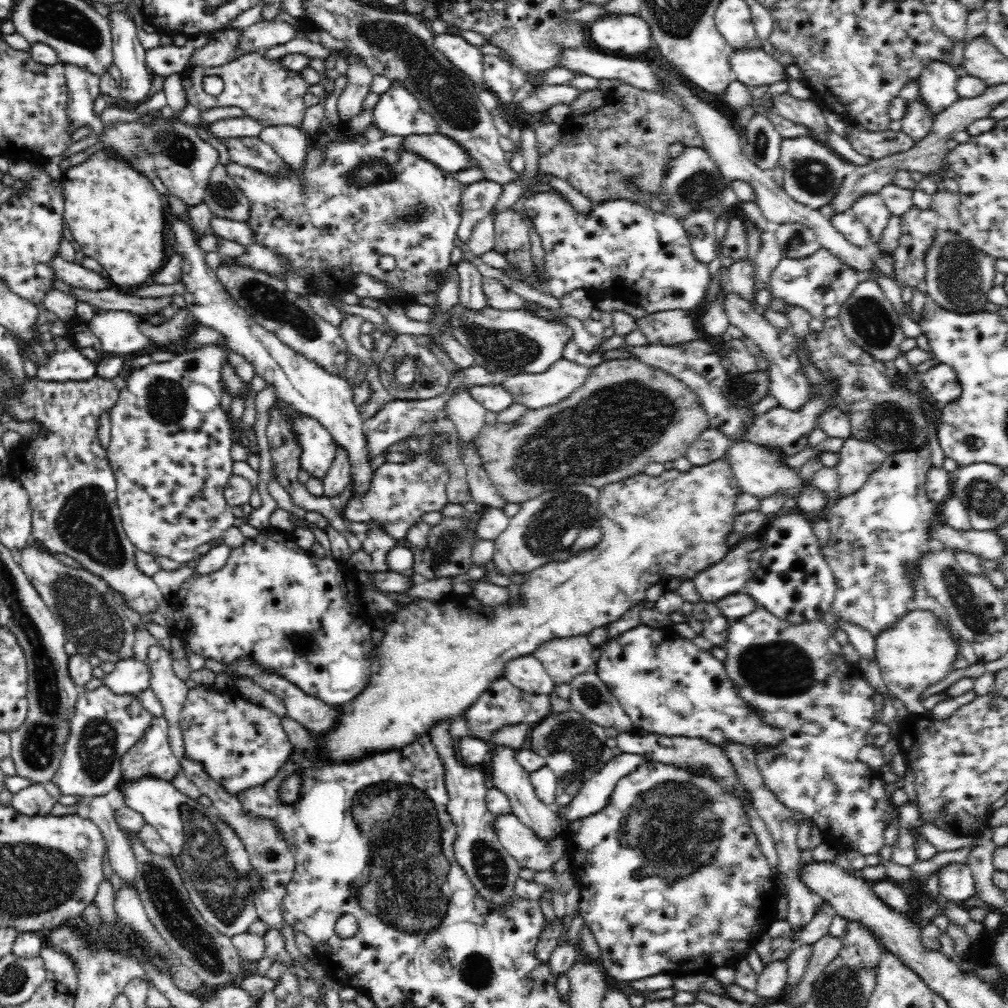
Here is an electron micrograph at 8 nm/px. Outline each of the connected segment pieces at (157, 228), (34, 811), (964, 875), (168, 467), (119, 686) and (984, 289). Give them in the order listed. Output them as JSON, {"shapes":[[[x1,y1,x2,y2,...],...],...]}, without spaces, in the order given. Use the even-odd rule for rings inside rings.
{"shapes":[[[107,148,98,150,89,159,70,167,60,176,62,195,64,195,64,220,72,233,73,239,80,244,85,256,98,261,108,273,108,280,115,288,122,290,140,287,153,278,168,260,164,251,164,230,166,218,162,196,156,190,150,177,134,170]],[[33,784,13,794,11,806,18,813,26,816,51,816,57,799,46,792,40,784]],[[948,863,937,870,941,899,969,902,975,899,976,882,967,864]],[[208,344,198,350,184,351,176,355,167,362,153,362,147,366,135,369,129,376,126,386,120,390,119,398,116,405,111,409,111,432,110,442,107,448,108,460,110,461,114,476,117,482,117,504,121,514,121,521,128,535,128,538,137,551,146,552,158,556,166,556,179,563,188,563,189,560,196,560,200,557,196,548,203,544,209,544,212,540,223,538,224,532,231,526,234,526,236,516,232,513,232,506,225,499,223,490,232,473,232,464,234,461,230,457,233,440,231,437,231,426,229,416,221,406,222,387,219,380,221,379,220,370,222,364,227,358,227,348,218,344]],[[134,656,119,660,112,672,104,678,104,684,116,694,137,695,150,688,150,667]],[[944,225,937,230,930,248,926,251,924,290,942,309,958,314,983,313,989,300,988,291,995,287,995,260,970,246,970,243]]]}

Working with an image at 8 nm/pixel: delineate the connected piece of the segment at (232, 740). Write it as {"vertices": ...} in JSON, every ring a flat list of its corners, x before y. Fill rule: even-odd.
{"vertices":[[206,688,189,689,179,723,184,738,186,759,202,764,206,775,233,796,274,779,274,776,278,776,278,770,282,770,282,766,288,762,294,751,281,725,281,718,270,709,240,696,233,689,222,691]]}

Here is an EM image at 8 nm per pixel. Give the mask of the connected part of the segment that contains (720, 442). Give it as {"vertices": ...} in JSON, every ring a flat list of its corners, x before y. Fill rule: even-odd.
{"vertices":[[708,428,688,446,687,458,692,466,704,466,723,456,724,450,733,444,723,432]]}

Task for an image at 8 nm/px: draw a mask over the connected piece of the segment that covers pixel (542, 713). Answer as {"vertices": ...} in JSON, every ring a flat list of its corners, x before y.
{"vertices":[[502,676,490,683,488,690,472,706,467,708,465,716,467,716,471,736,483,742,488,742,491,740,492,733,499,728,512,726,512,724,533,726,544,720,551,712,549,695,524,692]]}

